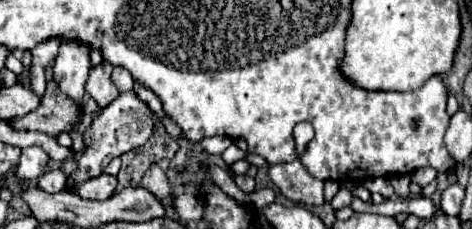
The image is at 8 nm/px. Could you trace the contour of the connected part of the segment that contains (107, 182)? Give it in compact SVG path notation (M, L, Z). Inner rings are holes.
M104 173L104 175L96 177L96 179L90 179L90 181L78 185L76 189L68 189L68 191L78 193L78 195L84 197L84 199L98 199L98 201L104 201L104 199L108 199L108 197L114 195L116 185L118 185L116 177Z

